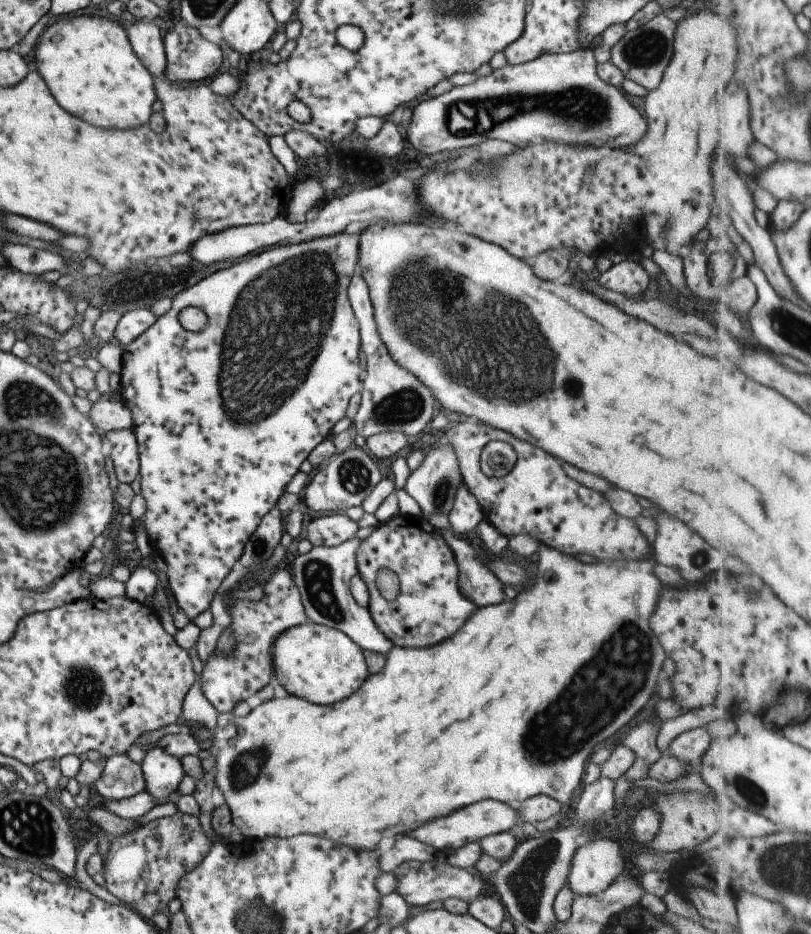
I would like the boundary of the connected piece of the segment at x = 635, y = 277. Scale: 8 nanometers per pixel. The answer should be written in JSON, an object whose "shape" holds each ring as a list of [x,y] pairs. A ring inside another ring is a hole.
{"shape":[[[617,262],[612,264],[597,278],[599,286],[619,292],[623,296],[637,296],[647,290],[649,278],[637,262]]]}

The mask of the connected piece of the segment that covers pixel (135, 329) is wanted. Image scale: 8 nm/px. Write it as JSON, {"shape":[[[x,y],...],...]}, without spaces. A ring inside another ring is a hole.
{"shape":[[[145,308],[126,311],[115,326],[113,340],[119,343],[118,347],[127,347],[146,332],[155,320],[156,317]]]}

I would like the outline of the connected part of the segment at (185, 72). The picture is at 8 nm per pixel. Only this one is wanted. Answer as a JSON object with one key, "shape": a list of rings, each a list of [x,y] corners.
{"shape":[[[174,23],[167,29],[163,36],[163,45],[167,66],[163,77],[173,84],[179,82],[199,82],[211,76],[221,66],[223,60],[220,46],[203,38],[197,28],[185,26],[184,23]]]}

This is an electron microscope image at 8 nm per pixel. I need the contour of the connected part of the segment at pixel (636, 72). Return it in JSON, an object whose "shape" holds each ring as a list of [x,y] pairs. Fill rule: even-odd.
{"shape":[[[658,15],[635,30],[628,30],[611,46],[611,64],[619,68],[623,79],[637,83],[645,90],[653,90],[661,80],[661,72],[671,60],[675,28],[676,22],[672,22],[663,15]]]}

